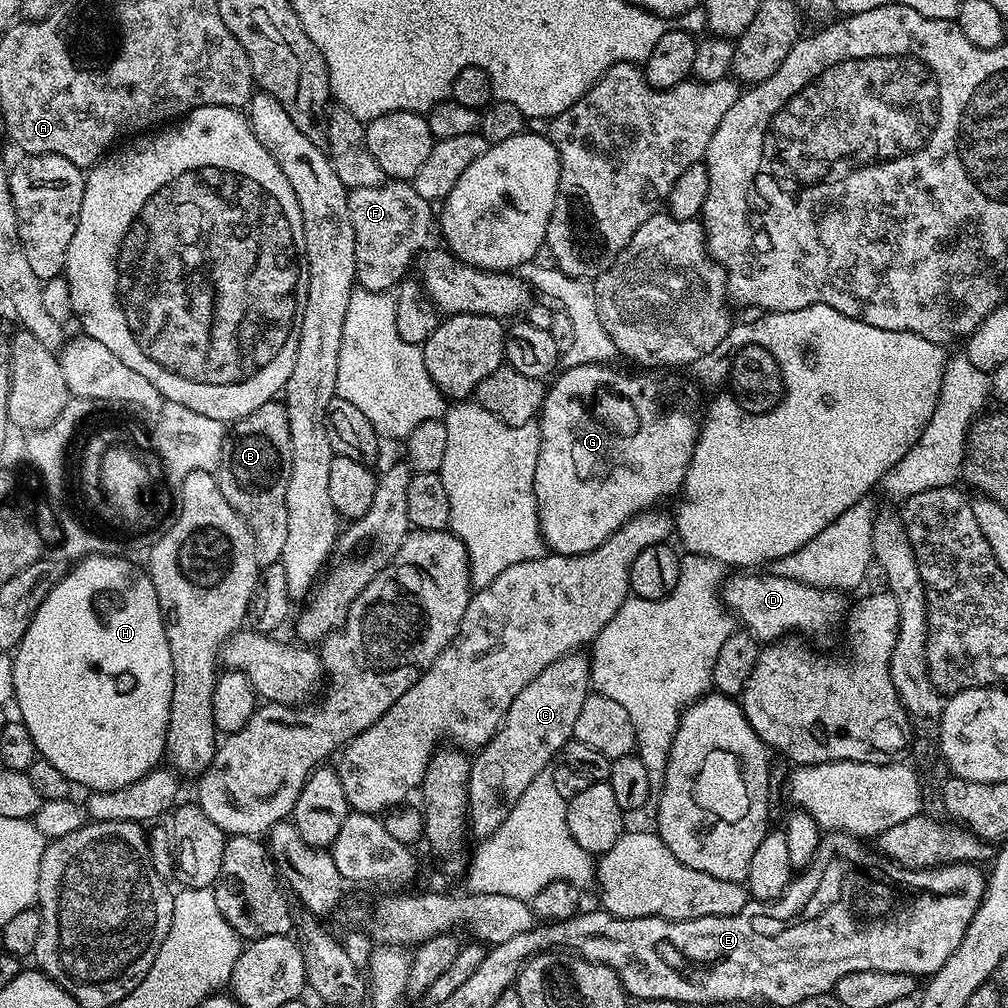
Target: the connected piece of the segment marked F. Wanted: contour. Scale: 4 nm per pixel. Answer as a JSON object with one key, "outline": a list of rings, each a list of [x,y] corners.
{"outline":[[[389,179],[378,186],[349,191],[348,209],[350,226],[354,226],[356,284],[359,287],[371,292],[388,292],[405,279],[404,271],[412,255],[416,251],[419,253],[429,243],[428,231],[434,228],[432,208],[430,201],[422,198],[422,194],[418,194],[418,190],[414,190],[407,180]]]}

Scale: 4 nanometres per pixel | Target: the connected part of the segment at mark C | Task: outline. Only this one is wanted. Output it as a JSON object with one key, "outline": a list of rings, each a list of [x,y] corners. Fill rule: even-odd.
{"outline":[[[569,654],[558,662],[550,662],[550,666],[514,698],[494,738],[475,753],[468,783],[473,837],[492,836],[508,817],[509,808],[522,798],[526,786],[553,763],[552,755],[563,753],[565,744],[573,739],[572,727],[590,688],[590,660],[587,655],[580,655],[584,654]]]}

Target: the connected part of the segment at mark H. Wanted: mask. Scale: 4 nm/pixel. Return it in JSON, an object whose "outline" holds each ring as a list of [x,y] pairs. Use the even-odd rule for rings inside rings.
{"outline":[[[95,554],[77,559],[74,566],[76,569],[73,572],[71,569],[63,579],[57,581],[47,598],[38,606],[29,628],[14,648],[14,655],[11,657],[14,704],[20,707],[19,719],[23,720],[30,730],[30,738],[34,742],[37,753],[73,785],[81,784],[84,790],[93,788],[101,792],[138,782],[149,770],[157,767],[165,759],[167,720],[170,718],[170,702],[174,694],[174,662],[170,658],[170,642],[166,638],[164,629],[166,617],[160,611],[154,582],[141,565],[139,568],[138,565],[131,564],[124,554]]]}

